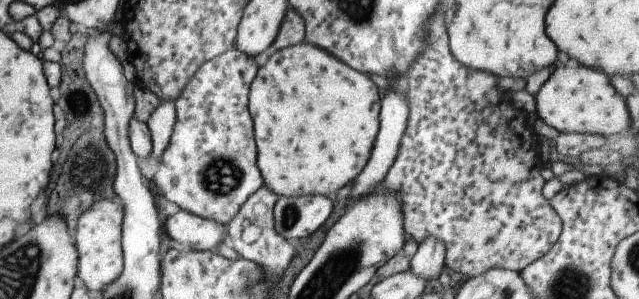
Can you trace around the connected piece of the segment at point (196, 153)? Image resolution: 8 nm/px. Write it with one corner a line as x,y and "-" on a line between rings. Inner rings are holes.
238,50
222,53
204,63
174,103
176,123
168,147
158,159
158,171
152,178
157,189
162,190
162,197
188,213
216,221
220,225
228,225
248,201
248,197
264,186
262,175
256,167
254,129
252,117
248,113
248,93
258,68
254,57
248,57

